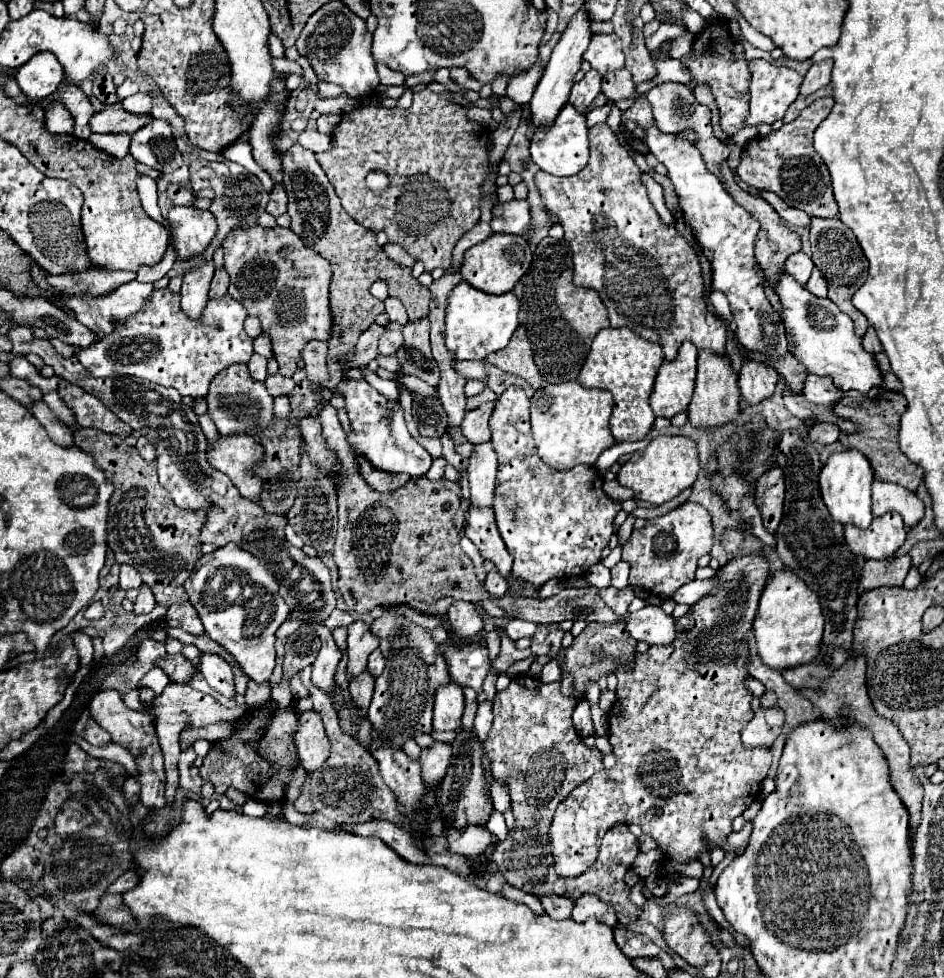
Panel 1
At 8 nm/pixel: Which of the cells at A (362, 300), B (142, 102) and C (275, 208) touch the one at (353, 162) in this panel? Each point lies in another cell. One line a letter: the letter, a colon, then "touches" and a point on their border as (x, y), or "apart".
A: touches (339, 198)
B: apart
C: apart

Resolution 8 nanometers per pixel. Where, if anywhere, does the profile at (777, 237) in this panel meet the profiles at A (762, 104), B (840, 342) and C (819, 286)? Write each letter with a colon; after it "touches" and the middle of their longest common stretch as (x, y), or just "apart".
A: apart
B: touches (778, 279)
C: apart

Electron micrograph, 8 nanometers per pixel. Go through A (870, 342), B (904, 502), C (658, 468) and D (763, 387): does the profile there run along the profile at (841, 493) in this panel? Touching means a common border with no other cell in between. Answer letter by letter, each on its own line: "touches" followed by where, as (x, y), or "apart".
A: apart
B: touches (871, 498)
C: apart
D: apart

